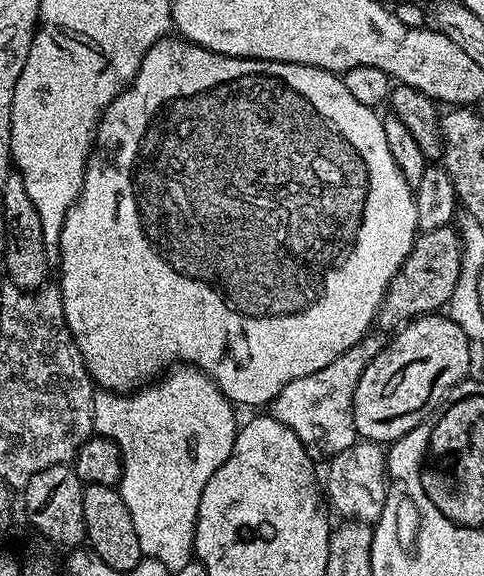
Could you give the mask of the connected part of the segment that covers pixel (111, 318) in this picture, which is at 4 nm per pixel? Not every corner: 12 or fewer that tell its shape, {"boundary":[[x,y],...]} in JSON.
{"boundary":[[164,36],[58,247],[84,366],[267,407],[418,237],[343,77]]}

